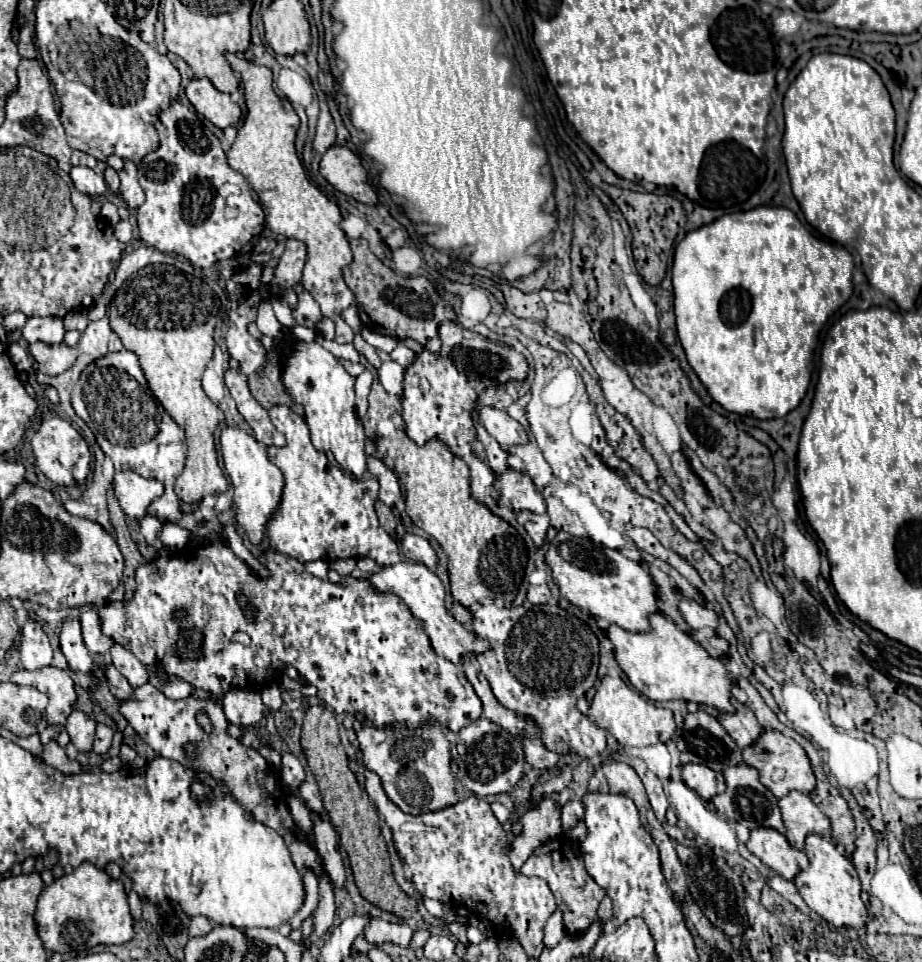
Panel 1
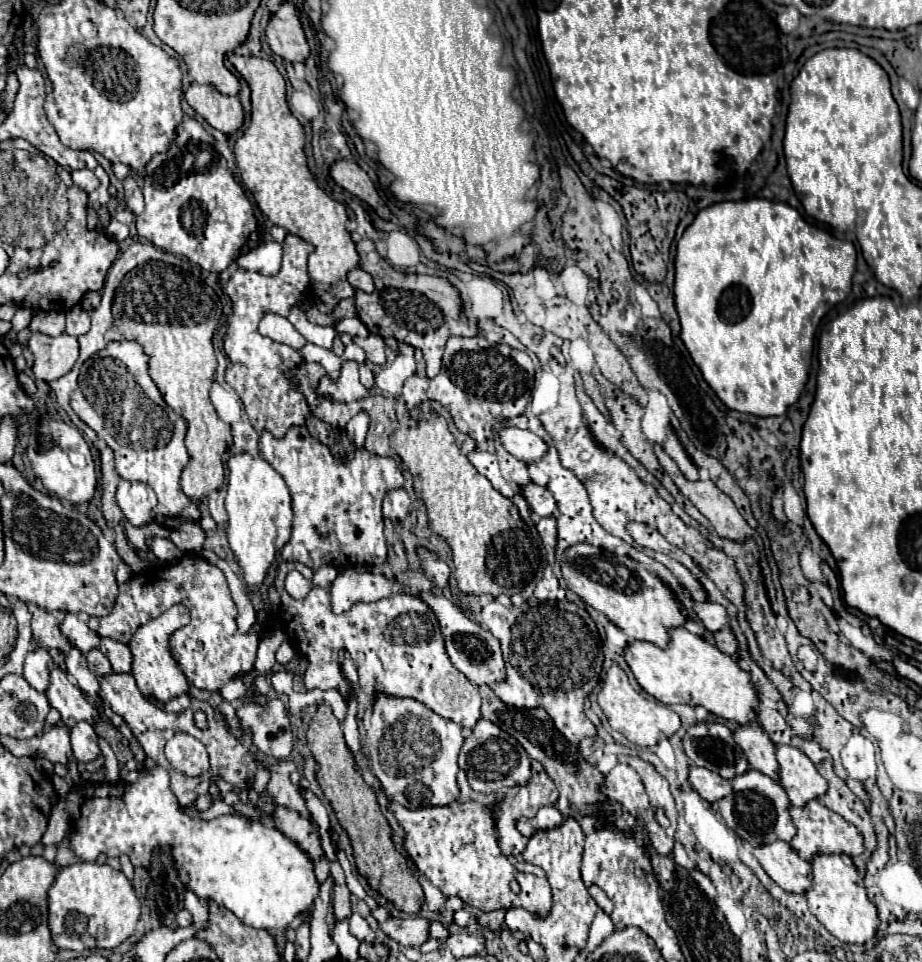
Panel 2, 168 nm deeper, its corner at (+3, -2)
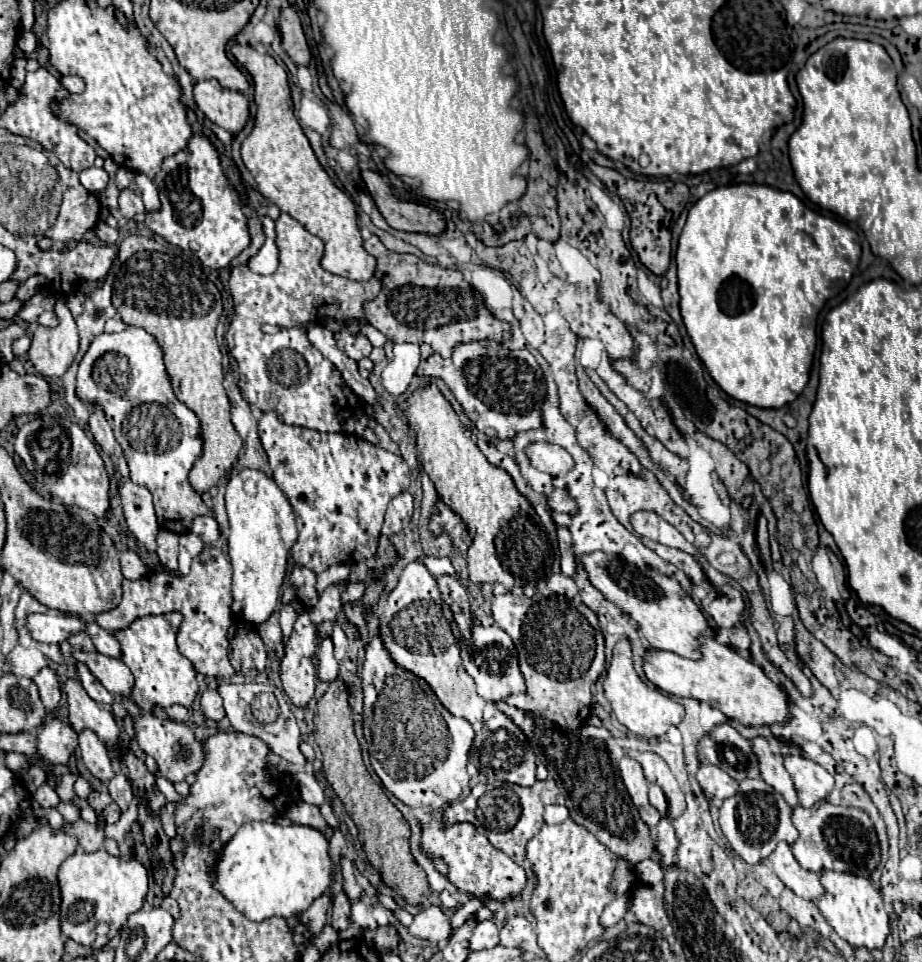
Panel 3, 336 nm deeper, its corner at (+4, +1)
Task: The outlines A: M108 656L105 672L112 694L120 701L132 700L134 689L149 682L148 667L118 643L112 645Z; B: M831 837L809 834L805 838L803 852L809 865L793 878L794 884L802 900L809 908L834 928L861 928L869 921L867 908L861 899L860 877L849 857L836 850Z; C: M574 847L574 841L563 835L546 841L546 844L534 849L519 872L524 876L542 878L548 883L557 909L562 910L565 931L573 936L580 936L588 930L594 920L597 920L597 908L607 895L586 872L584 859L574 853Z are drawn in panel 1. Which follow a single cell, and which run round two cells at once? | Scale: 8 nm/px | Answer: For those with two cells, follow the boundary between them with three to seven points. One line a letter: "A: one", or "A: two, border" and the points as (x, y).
A: two, border (110, 660), (121, 675), (133, 689)
B: one
C: one

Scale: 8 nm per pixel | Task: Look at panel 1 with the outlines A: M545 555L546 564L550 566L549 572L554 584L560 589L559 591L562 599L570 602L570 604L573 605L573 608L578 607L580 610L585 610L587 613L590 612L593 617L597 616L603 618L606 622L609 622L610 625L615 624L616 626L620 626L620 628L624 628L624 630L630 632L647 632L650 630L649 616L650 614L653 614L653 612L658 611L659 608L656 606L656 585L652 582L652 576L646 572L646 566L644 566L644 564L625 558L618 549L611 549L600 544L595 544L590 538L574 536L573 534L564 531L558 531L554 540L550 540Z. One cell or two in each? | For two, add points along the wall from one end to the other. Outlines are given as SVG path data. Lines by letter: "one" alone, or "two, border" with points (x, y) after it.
A: one

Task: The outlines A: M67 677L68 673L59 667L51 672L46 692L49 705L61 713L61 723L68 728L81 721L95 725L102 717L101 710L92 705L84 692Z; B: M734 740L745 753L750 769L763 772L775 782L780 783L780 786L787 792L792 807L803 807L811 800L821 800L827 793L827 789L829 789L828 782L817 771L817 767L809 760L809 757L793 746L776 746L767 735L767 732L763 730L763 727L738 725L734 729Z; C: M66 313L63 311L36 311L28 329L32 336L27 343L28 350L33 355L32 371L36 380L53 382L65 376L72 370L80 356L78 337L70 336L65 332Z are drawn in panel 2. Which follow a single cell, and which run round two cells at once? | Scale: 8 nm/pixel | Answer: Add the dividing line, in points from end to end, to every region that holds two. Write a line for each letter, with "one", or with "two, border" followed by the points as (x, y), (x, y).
A: one
B: two, border (776, 746), (775, 757), (778, 762), (780, 782)
C: two, border (64, 331), (53, 336), (38, 331), (33, 333)

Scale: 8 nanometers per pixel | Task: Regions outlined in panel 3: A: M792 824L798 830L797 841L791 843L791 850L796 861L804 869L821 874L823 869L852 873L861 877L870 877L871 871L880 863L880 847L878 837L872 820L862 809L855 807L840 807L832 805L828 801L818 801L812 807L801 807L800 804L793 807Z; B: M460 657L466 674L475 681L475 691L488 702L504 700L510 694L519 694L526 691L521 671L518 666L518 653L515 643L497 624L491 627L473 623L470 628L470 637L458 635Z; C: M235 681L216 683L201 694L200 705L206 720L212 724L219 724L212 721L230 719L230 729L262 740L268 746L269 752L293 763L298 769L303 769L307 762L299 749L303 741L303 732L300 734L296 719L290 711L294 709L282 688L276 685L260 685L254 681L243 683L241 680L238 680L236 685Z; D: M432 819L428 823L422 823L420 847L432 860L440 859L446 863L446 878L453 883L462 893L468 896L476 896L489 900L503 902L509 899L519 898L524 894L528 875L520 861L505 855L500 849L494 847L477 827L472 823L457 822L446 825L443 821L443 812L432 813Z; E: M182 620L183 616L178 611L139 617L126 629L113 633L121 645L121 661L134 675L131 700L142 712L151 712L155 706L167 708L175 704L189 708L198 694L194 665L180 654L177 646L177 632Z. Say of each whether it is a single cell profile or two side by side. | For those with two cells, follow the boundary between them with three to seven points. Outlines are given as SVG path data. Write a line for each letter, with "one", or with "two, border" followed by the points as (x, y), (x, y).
A: one
B: one
C: two, border (215, 686), (222, 700), (225, 718)
D: one
E: one

